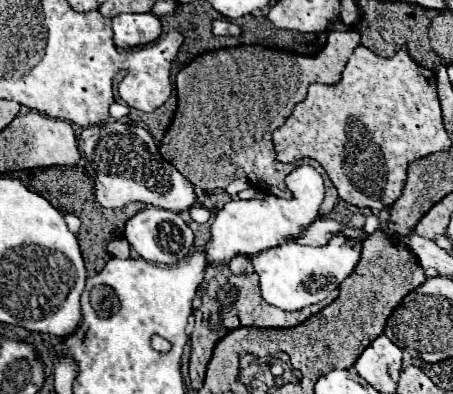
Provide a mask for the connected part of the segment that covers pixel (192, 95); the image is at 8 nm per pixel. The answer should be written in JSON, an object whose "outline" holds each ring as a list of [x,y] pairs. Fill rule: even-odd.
{"outline":[[[346,30],[330,32],[328,42],[316,56],[264,46],[222,48],[196,56],[176,76],[178,106],[170,128],[156,144],[160,156],[184,174],[194,188],[208,194],[216,188],[226,188],[234,178],[246,178],[254,188],[284,198],[288,196],[284,184],[286,174],[298,166],[310,165],[323,177],[325,197],[320,214],[328,214],[338,200],[338,192],[325,170],[310,158],[292,164],[278,162],[272,132],[280,128],[294,106],[306,98],[310,82],[340,82],[342,70],[356,46],[360,46],[358,32]]]}

